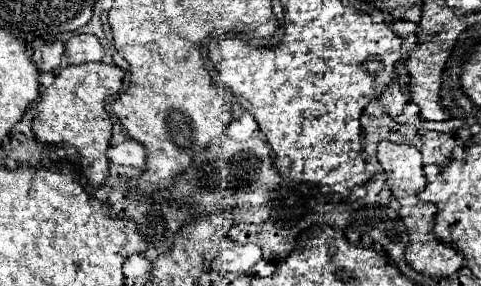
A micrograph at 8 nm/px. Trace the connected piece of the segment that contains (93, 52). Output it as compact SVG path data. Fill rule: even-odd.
M75 34L67 40L65 54L69 56L71 64L97 62L103 58L103 46L95 34Z

